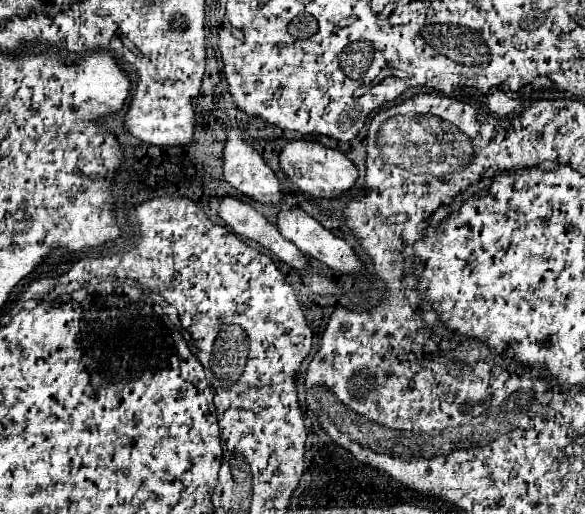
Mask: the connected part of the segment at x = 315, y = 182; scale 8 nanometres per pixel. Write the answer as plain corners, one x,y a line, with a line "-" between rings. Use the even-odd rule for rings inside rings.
292,139
284,145
280,151
280,167
290,177
292,183
296,183
304,193
310,193
314,197
340,197
344,191
354,187
358,171
354,163
338,149
324,147
318,141
308,139

